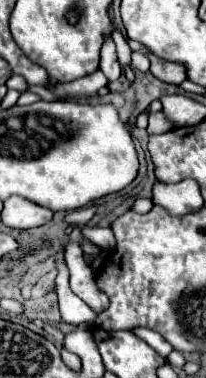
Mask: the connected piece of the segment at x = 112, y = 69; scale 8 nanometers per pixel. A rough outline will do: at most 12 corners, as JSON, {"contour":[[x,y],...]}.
{"contour":[[112,37],[102,47],[100,69],[108,81],[122,75]]}

